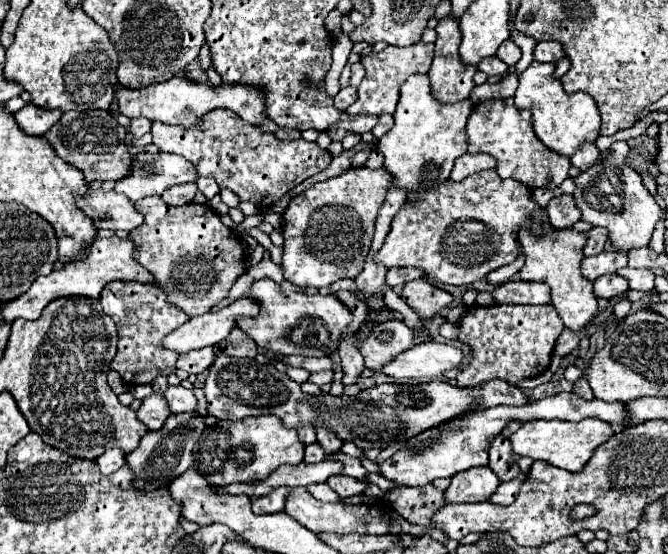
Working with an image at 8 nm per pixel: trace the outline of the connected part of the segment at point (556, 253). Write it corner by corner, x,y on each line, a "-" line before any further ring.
520,229
518,233
520,245
524,249
526,263
520,269
520,279
522,281
542,281
548,283
552,289
552,305
558,311
558,315
564,321
564,327
572,331
584,329
594,313
598,311
598,301
594,297
592,283
580,273
580,263
584,259
584,245
588,241
586,233
578,233
574,229
564,229
564,231
552,231
550,235
534,237
532,231

